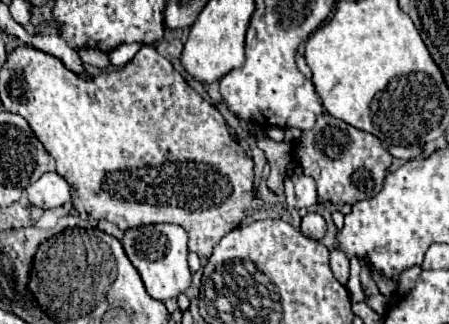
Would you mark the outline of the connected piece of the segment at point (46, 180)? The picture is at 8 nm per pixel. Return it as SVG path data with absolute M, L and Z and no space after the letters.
M44 173L26 189L26 195L30 205L34 207L54 209L70 201L70 187L58 173Z

